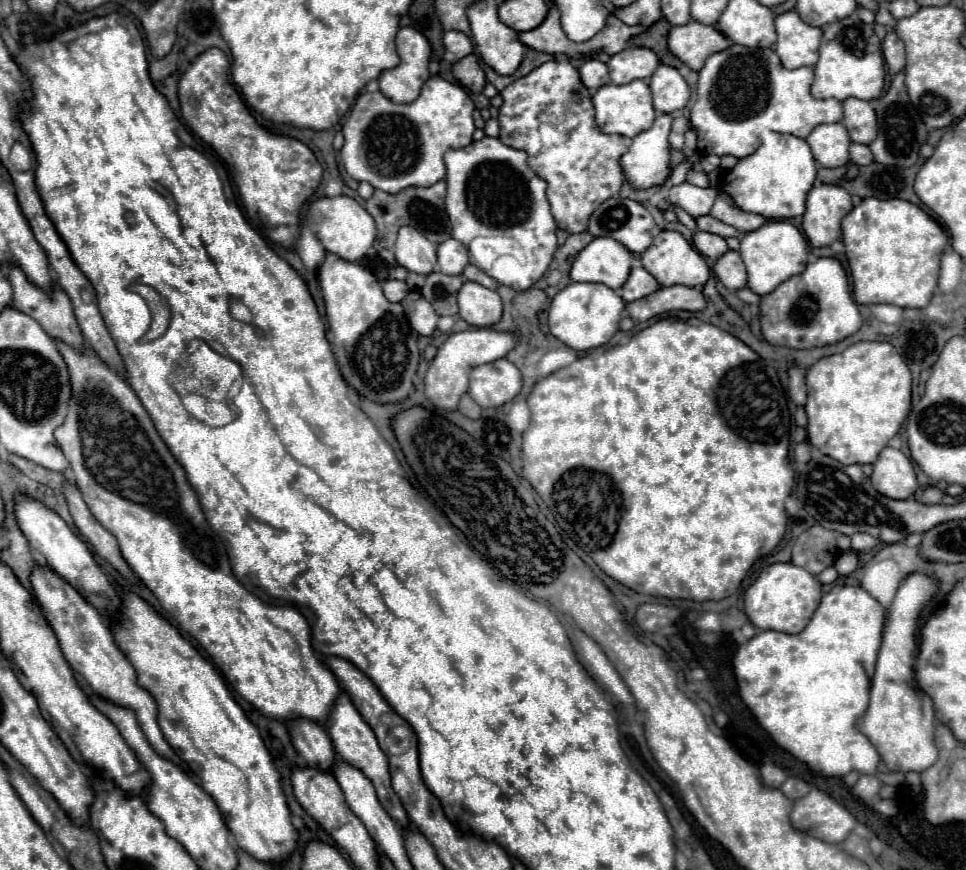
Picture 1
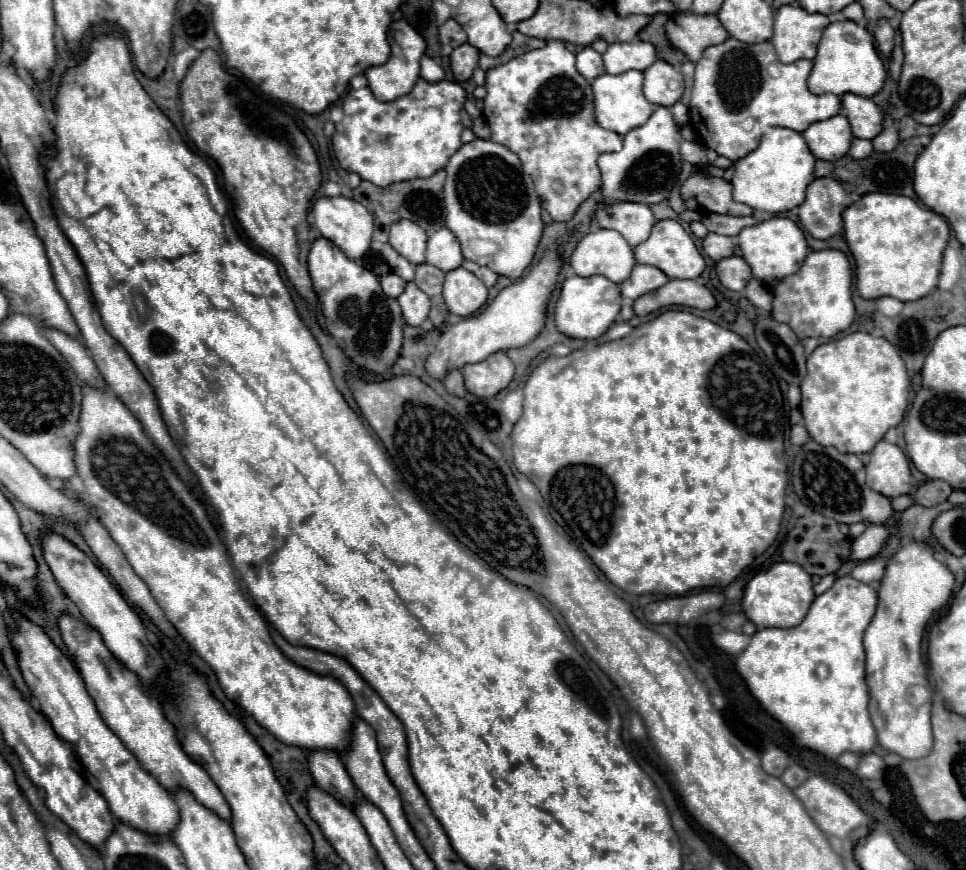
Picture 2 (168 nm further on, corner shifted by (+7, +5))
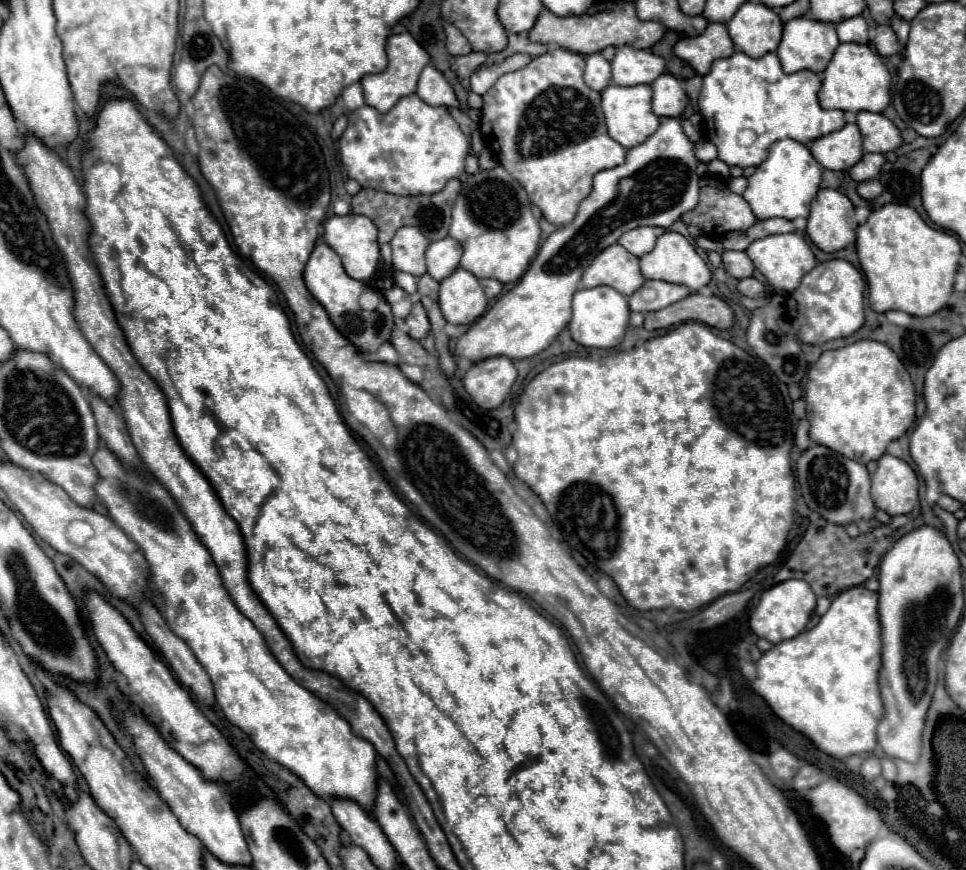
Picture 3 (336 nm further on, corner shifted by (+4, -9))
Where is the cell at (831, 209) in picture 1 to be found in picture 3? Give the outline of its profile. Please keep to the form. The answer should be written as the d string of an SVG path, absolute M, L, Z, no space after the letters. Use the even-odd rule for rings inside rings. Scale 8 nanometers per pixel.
M819 189L817 197L811 203L811 213L807 217L807 229L805 231L807 231L809 239L815 245L819 245L821 251L835 253L843 247L847 247L855 239L851 225L853 225L853 229L857 227L857 221L853 215L853 203L843 193L839 193L835 189Z

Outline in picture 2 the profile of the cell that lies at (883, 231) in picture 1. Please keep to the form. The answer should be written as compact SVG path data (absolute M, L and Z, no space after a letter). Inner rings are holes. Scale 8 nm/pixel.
M866 193L844 211L842 219L856 261L856 285L864 299L888 295L900 301L916 301L936 289L942 253L950 239L950 225L944 217L904 195Z

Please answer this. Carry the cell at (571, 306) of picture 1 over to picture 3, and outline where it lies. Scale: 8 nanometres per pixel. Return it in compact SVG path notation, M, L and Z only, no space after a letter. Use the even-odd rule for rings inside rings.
M593 287L579 289L573 295L573 317L569 321L571 339L583 347L599 347L609 349L623 341L625 329L629 323L629 305L623 295L619 295L613 287Z

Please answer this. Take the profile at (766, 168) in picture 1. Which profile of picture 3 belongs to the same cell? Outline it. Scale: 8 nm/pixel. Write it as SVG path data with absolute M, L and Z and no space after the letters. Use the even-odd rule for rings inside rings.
M781 139L771 145L767 159L755 169L755 173L747 179L749 185L743 193L743 199L749 203L753 215L757 219L797 219L809 215L809 205L815 199L821 183L821 165L813 159L811 151L793 139Z

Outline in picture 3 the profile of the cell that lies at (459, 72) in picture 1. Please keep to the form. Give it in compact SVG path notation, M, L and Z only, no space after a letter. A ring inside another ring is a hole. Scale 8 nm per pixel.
M475 51L469 55L457 57L457 61L455 61L457 77L465 89L469 89L469 77L473 75L473 71L477 71L485 63L485 57L487 57L485 53L475 53Z

